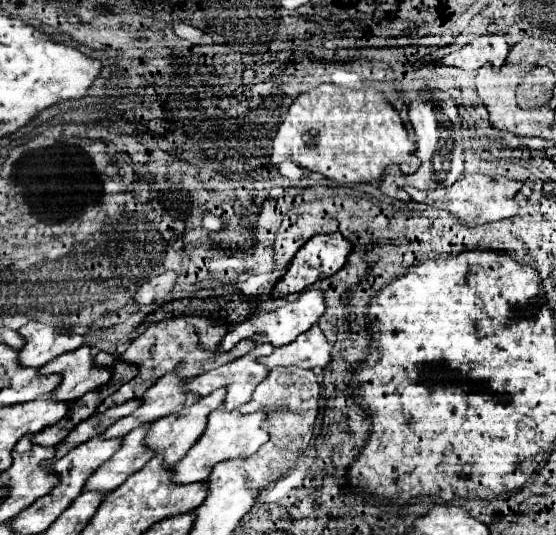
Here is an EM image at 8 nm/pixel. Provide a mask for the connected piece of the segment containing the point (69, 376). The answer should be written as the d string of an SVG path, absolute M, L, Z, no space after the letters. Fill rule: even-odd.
M82 345L76 351L70 351L68 355L60 355L60 359L52 359L52 363L46 363L40 367L40 373L60 373L62 383L54 391L54 399L60 401L74 401L80 399L84 393L102 387L112 377L112 371L108 367L96 367L92 363L94 349L90 345Z

